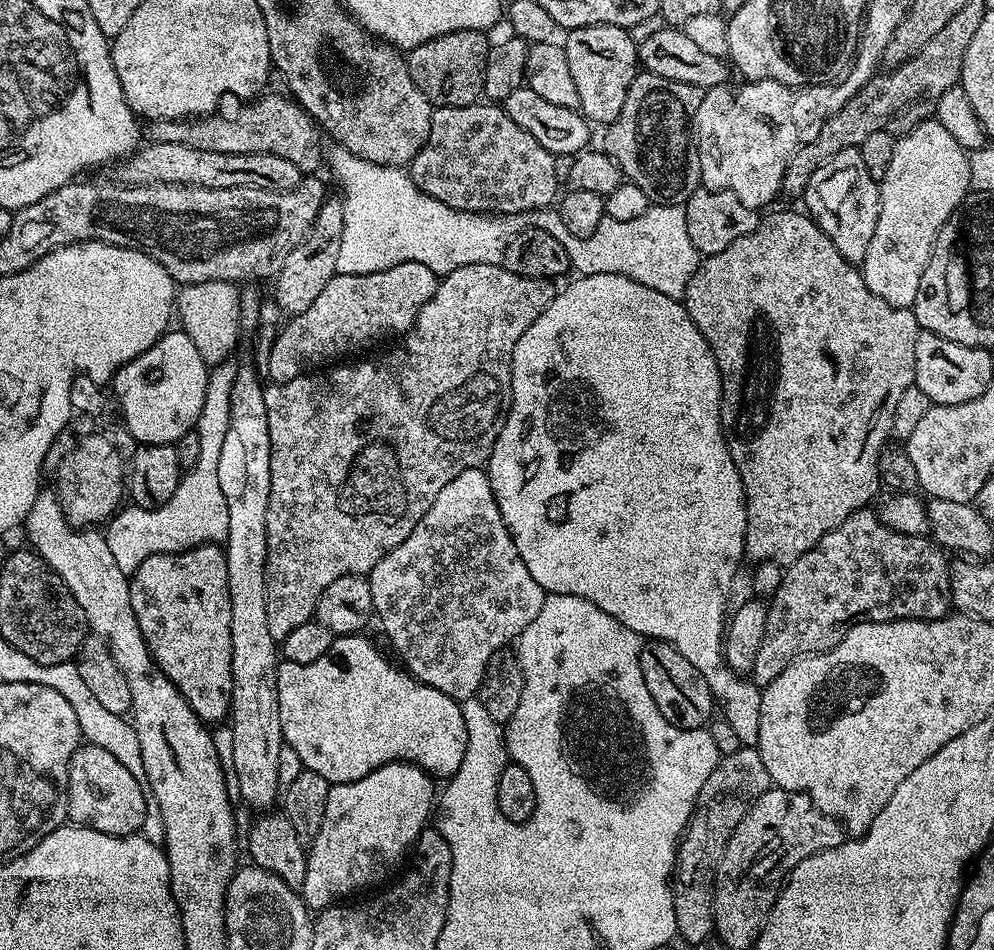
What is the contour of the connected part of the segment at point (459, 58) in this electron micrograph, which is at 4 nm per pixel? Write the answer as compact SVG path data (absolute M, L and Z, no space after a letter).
M454 30L422 42L407 53L410 78L433 106L470 106L484 96L486 58L490 47L487 35L478 30Z

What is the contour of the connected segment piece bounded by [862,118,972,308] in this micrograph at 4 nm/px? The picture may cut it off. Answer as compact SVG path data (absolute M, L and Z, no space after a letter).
M925 118L913 125L897 139L894 146L894 158L886 166L884 179L880 186L880 213L878 226L874 226L874 238L866 250L862 265L864 281L874 294L878 294L890 306L911 308L918 298L918 282L932 257L932 247L950 214L965 198L970 195L972 179L970 178L969 153L954 140L954 135L946 130L936 118Z

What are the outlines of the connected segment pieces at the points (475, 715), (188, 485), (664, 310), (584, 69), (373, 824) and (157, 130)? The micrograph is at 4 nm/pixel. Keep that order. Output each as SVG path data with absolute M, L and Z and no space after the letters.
M479 697L461 701L460 709L467 728L466 753L442 793L448 796L448 808L488 808L488 804L498 804L498 779L509 759L504 742L505 727L491 717Z
M220 364L209 371L206 402L202 402L202 414L196 417L194 429L202 454L198 458L198 466L187 469L181 475L178 490L174 490L172 497L160 508L121 507L107 521L110 554L114 554L118 570L131 574L151 556L185 552L200 544L220 546L228 537L230 522L226 515L226 498L222 498L222 490L218 487L218 457L230 426L230 390L234 390L237 375L238 368L232 364Z
M622 274L580 276L576 278L573 284L568 284L565 288L561 287L557 291L556 296L550 302L550 306L546 306L546 310L542 310L542 314L538 314L538 318L534 318L534 322L530 322L530 327L526 329L526 334L522 334L522 338L518 338L518 346L514 346L514 358L512 359L512 409L508 411L506 422L494 442L492 456L487 462L486 471L490 486L494 490L494 498L498 502L498 510L502 514L502 522L506 522L508 533L514 538L514 546L518 546L518 554L522 558L522 562L526 562L526 570L530 570L530 575L534 578L534 582L538 582L538 586L542 586L544 593L553 596L577 596L586 602L594 602L594 606L598 606L598 610L606 610L606 614L610 614L610 618L618 618L618 622L622 622L622 626L634 630L641 638L670 642L670 646L677 648L697 668L702 674L702 678L706 678L706 682L712 691L713 701L718 705L719 711L720 708L724 711L721 712L723 719L728 720L732 729L738 733L741 745L752 746L755 745L758 738L758 722L762 722L762 690L757 684L753 684L751 679L745 678L741 673L734 671L733 668L729 668L728 663L724 660L723 653L724 630L726 627L724 603L728 600L728 591L731 590L732 583L736 580L736 571L739 570L740 563L745 563L746 560L744 539L746 538L746 526L748 525L748 503L744 501L742 478L738 474L738 466L734 466L734 458L730 458L728 443L724 441L724 427L720 425L721 394L722 382L720 381L718 362L714 358L706 338L702 338L698 326L694 326L690 314L680 300L670 298L666 294L658 294L658 290L654 290L650 286L642 286Z
M591 24L585 28L574 28L562 40L566 62L570 62L570 75L578 89L579 111L593 125L613 124L622 114L626 94L638 74L638 44L627 28L613 24Z
M397 762L366 774L366 778L358 778L358 782L331 785L326 818L322 818L324 828L318 830L307 849L304 905L319 914L351 897L351 892L383 885L383 880L415 845L420 831L433 819L438 803L436 784L417 764Z
M268 95L245 103L248 105L233 120L221 114L186 120L153 120L146 128L147 139L157 144L174 142L194 146L194 150L214 150L214 154L274 154L286 158L286 162L294 162L302 174L319 173L326 160L325 137L320 125L301 104L287 95Z

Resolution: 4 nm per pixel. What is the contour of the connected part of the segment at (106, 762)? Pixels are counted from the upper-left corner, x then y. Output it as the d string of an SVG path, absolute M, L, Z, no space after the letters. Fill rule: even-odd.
M85 743L76 749L68 763L68 820L73 825L93 828L98 830L101 836L134 836L144 827L146 818L146 806L150 802L146 795L143 783L114 754L109 754L98 746Z

